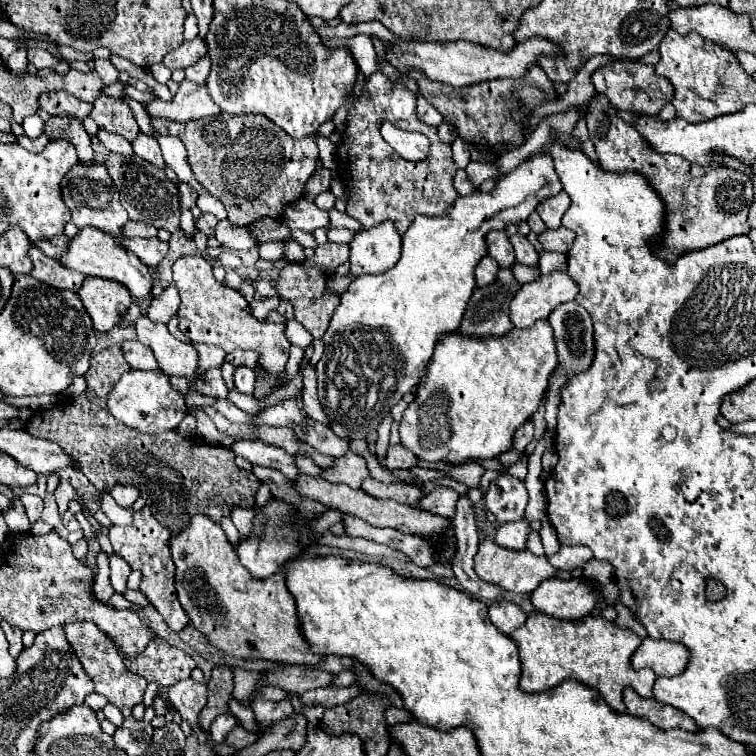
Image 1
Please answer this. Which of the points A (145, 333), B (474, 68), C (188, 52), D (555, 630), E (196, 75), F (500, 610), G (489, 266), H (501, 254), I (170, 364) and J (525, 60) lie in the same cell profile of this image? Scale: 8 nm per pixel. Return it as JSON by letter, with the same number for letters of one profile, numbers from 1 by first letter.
{"A":1,"B":2,"C":3,"D":4,"E":5,"F":6,"G":7,"H":8,"I":1,"J":2}

